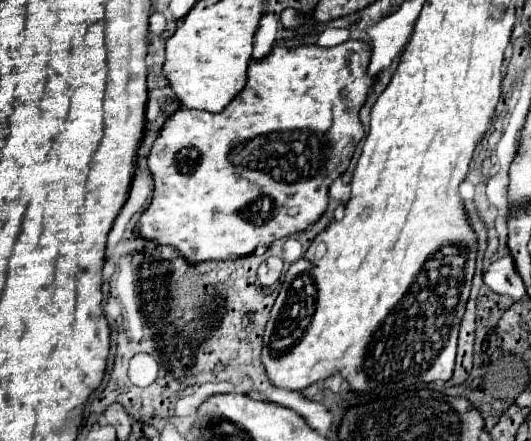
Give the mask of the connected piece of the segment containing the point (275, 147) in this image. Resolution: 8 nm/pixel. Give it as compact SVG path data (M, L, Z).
M355 40L343 42L343 44L333 46L333 48L321 48L321 46L309 44L309 46L299 46L295 50L289 50L283 46L275 46L273 52L269 56L265 56L263 60L251 60L249 62L245 88L229 102L229 106L225 106L223 112L211 114L211 112L197 112L197 110L179 108L175 114L171 114L165 120L165 124L161 126L159 136L153 142L151 152L147 156L147 166L149 166L149 172L153 176L155 190L153 190L153 198L151 198L149 208L141 214L141 218L135 226L135 234L139 234L145 240L151 240L151 242L173 246L189 262L205 262L205 260L229 260L229 258L247 256L259 244L269 246L277 238L305 230L309 224L317 222L319 216L327 210L329 186L333 184L333 180L337 176L341 176L347 170L349 160L353 156L353 150L355 150L357 142L363 138L363 126L359 122L359 108L363 106L367 92L373 86L373 78L367 76L369 56L371 56L369 46L363 42L355 42Z

